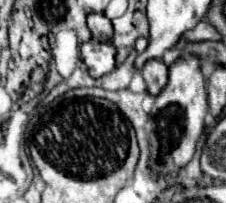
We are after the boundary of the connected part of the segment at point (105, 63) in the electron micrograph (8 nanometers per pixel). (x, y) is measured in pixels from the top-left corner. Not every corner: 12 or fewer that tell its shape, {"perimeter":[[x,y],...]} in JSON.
{"perimeter":[[92,38],[82,60],[92,78],[114,70],[116,48]]}

